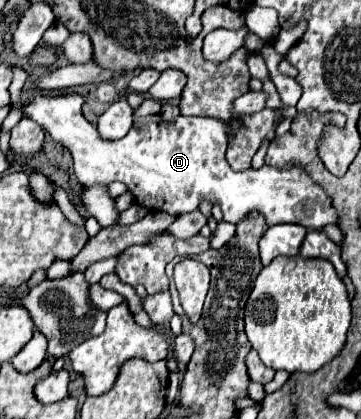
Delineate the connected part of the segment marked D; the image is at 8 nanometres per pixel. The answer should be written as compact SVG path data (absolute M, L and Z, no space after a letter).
M77 94L37 96L21 110L23 116L35 120L55 142L71 152L75 176L87 188L107 186L119 180L139 206L171 216L199 210L199 202L207 200L219 204L225 222L231 224L237 224L255 210L265 216L269 226L293 222L313 230L337 222L337 212L331 208L329 196L299 168L277 170L265 164L259 170L231 170L225 160L225 150L229 138L243 128L239 120L223 122L207 116L179 116L175 122L165 122L161 114L155 114L135 120L129 134L113 142L103 140L97 128L83 118L81 100Z

